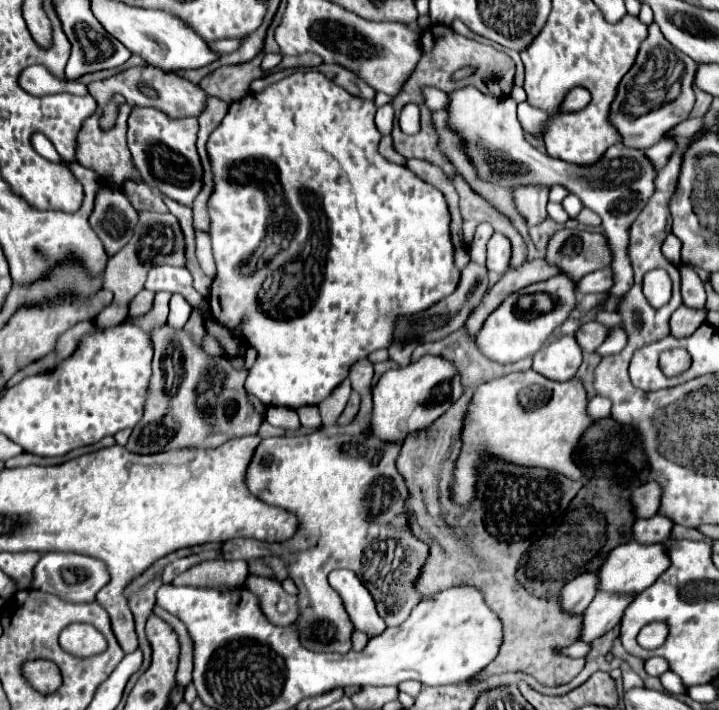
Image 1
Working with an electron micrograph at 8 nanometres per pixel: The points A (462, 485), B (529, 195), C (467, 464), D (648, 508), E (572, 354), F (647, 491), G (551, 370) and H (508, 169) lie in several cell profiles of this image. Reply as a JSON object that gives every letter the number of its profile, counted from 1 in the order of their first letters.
{"A":1,"B":2,"C":1,"D":3,"E":4,"F":3,"G":4,"H":5}

